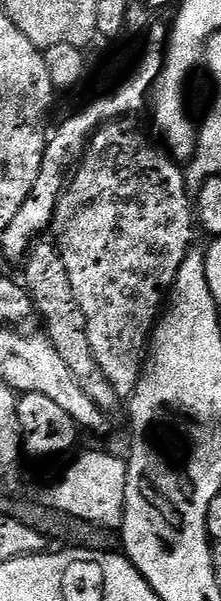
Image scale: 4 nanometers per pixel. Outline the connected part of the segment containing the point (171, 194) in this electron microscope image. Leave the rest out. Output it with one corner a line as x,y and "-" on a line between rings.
127,122
106,123
103,127
96,129
87,143
86,152
83,153
74,169
74,172
76,171
75,177
72,175
66,181
56,204
55,216
51,220
49,229
53,243
59,249
61,258
65,262
65,270
69,276
69,286
73,290
73,298
77,298
77,306
81,306
81,314
85,314
85,326
89,334
89,346
93,350
93,358
97,358
97,366
101,370
101,374
110,382
111,389
119,398
129,398
135,392
152,331
161,315
161,309
168,299
170,290
175,284
177,270
181,266
181,262
185,262
185,254
193,246
194,240
191,239
194,238
195,232
197,233
197,213
193,207
192,193
187,193
187,188
189,189
188,177
185,172
183,176
182,170
179,169
182,167
162,147
159,149
154,148
151,144
146,144
142,134
125,123

